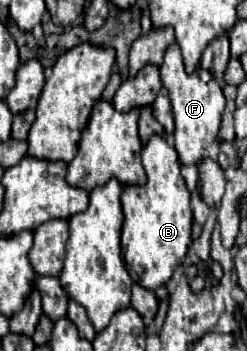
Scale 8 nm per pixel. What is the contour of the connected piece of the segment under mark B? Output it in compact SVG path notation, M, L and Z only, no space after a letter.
M154 135L142 149L142 165L146 169L146 185L128 185L122 191L122 259L134 283L156 291L174 273L192 243L192 209L190 191L180 175L176 149L160 135Z

